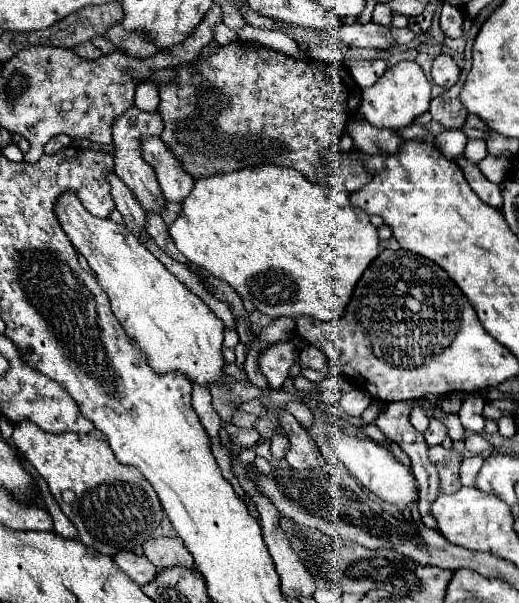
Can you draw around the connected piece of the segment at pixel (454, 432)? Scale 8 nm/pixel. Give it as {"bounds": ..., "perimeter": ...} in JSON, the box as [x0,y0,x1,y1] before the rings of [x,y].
{"bounds":[433,407,465,441],"perimeter":[[[435,407],[435,409],[433,409],[433,417],[435,417],[435,419],[439,419],[439,421],[447,427],[449,437],[451,437],[453,441],[459,441],[459,439],[463,437],[465,429],[463,429],[463,425],[461,425],[461,421],[459,421],[459,417],[457,417],[457,415],[443,413],[439,407]]]}

